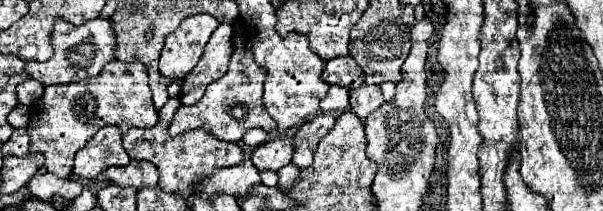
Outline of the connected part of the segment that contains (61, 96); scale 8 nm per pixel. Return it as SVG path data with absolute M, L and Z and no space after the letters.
M109 62L97 78L49 86L43 98L31 108L27 132L31 136L29 152L45 156L45 170L67 178L73 170L73 158L103 126L117 126L123 134L129 128L151 128L157 124L157 110L151 102L147 68L141 62Z

